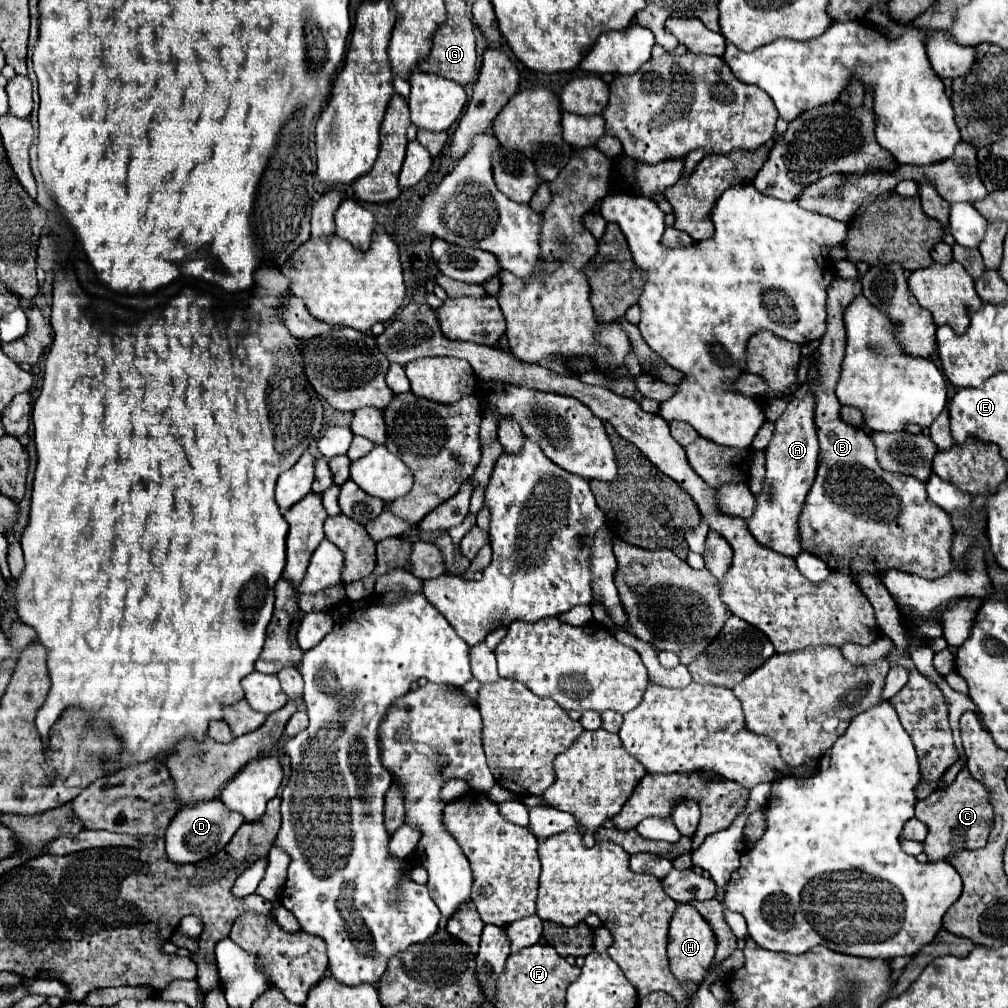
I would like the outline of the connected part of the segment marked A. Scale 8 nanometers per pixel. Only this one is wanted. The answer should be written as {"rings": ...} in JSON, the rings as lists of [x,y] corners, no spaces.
{"rings":[[[812,391],[804,399],[790,399],[786,411],[776,421],[776,431],[766,447],[766,483],[764,491],[756,497],[756,511],[748,521],[748,529],[758,543],[796,557],[802,547],[798,543],[798,515],[804,499],[814,483],[818,465],[818,437],[814,429],[814,397]]]}

